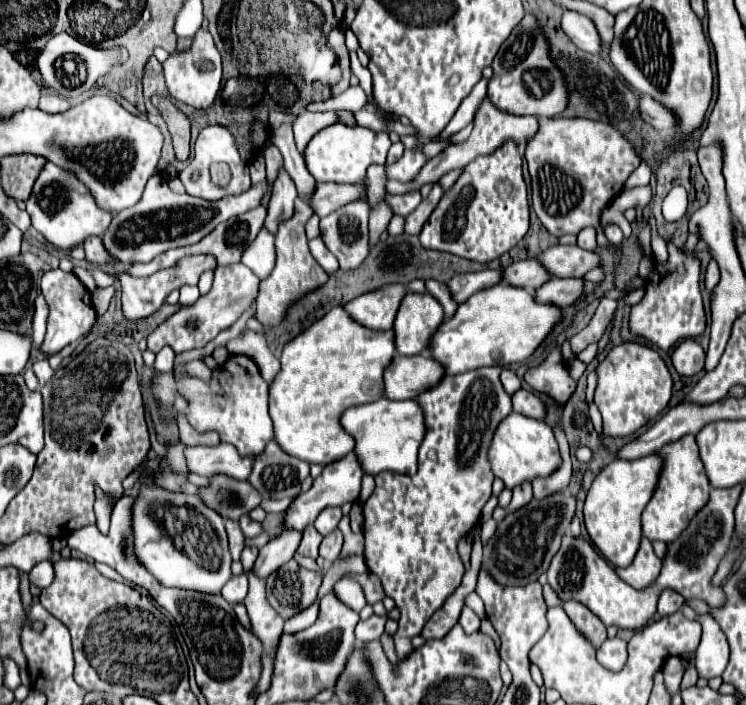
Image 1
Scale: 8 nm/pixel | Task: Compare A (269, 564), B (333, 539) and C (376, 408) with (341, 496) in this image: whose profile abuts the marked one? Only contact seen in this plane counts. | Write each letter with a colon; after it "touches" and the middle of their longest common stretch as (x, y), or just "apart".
A: touches (293, 528)
B: apart
C: touches (359, 462)

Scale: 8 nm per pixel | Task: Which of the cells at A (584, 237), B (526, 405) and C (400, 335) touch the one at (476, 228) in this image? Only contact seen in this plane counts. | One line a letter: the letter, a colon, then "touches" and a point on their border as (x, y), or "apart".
A: apart
B: apart
C: apart

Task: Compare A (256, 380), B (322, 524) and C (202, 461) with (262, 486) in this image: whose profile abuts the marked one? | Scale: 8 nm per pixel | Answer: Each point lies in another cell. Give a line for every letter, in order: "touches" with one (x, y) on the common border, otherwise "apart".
A: touches (263, 449)
B: apart
C: touches (251, 467)

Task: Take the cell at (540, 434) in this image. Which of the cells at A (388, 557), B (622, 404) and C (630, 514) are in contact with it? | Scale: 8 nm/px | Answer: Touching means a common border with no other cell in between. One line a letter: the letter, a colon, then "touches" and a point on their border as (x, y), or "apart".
A: touches (491, 443)
B: apart
C: apart

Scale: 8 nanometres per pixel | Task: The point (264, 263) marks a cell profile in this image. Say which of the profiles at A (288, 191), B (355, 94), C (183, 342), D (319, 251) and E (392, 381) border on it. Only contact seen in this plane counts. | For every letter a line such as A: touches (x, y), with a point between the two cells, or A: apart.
A: touches (268, 230)
B: apart
C: touches (250, 270)
D: apart
E: apart

